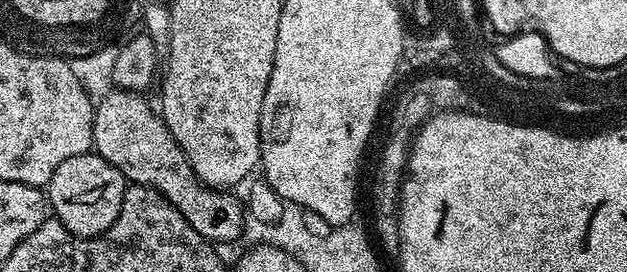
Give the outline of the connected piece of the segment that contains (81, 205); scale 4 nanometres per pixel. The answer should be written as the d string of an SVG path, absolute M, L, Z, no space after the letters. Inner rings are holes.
M90 151L83 155L75 155L71 159L59 163L59 167L55 167L55 175L51 175L47 186L47 205L52 216L61 221L63 227L67 227L67 231L74 238L97 237L115 223L121 210L126 188L127 182L124 175L115 167L111 167L111 163L104 161L97 152Z

